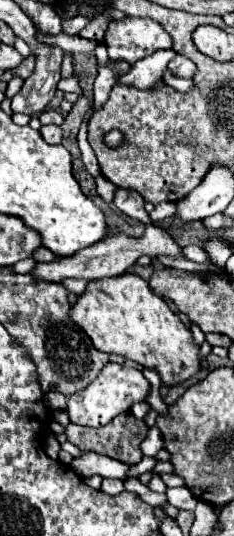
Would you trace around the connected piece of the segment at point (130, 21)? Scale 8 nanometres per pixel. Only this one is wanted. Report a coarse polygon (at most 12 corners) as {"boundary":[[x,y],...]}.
{"boundary":[[150,18],[108,26],[104,44],[112,62],[136,64],[170,36]]}

